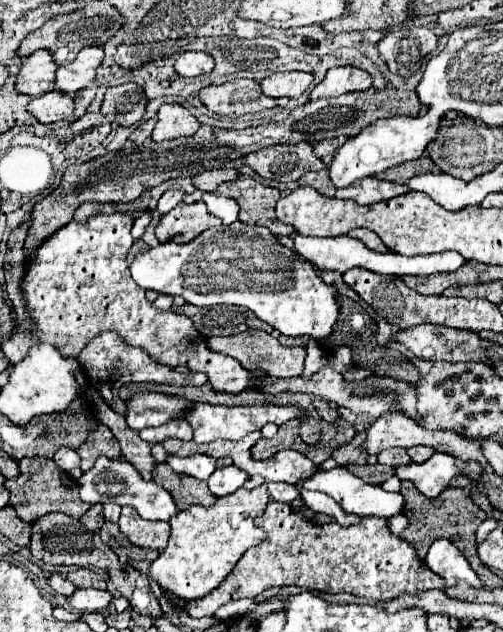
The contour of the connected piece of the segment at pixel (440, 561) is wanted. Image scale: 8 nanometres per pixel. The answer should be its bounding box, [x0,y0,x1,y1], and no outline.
[426,539,482,589]

